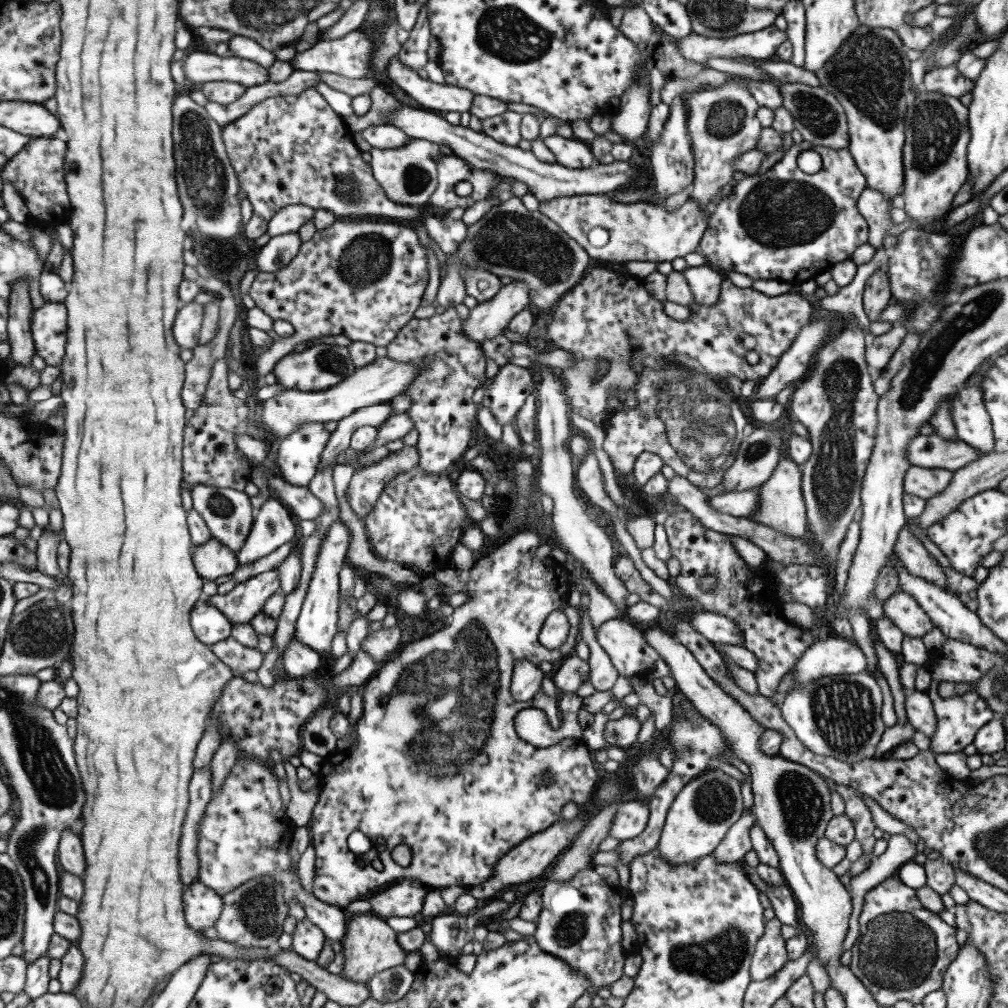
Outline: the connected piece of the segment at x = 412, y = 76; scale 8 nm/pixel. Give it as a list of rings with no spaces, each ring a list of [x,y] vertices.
[[[395,56],[388,64],[388,76],[422,107],[442,112],[469,112],[475,94],[465,88],[422,79],[416,70],[404,66]]]

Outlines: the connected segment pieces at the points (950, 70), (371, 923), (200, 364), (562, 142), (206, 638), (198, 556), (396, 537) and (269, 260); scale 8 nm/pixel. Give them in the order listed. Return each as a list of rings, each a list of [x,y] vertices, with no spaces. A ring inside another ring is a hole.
[[[952,65],[926,72],[921,90],[960,98],[964,94],[971,93],[974,85],[973,80],[962,76],[956,65]]]
[[[370,913],[353,916],[348,921],[348,929],[342,940],[342,946],[344,968],[340,976],[365,984],[377,972],[404,965],[404,960],[409,954],[400,946],[397,941],[397,932],[386,923],[386,920]]]
[[[219,320],[219,331],[212,342],[193,348],[193,357],[185,363],[185,381],[181,390],[181,399],[185,408],[201,410],[203,396],[211,377],[215,360],[221,358],[226,350],[230,330],[234,322]]]
[[[554,134],[542,140],[542,142],[554,154],[556,163],[567,168],[589,168],[595,163],[589,145],[576,138],[568,139]]]
[[[204,595],[192,609],[190,625],[198,641],[209,646],[229,638],[233,628],[228,617]]]
[[[214,537],[206,544],[193,549],[196,572],[206,581],[215,581],[219,576],[232,575],[239,567],[237,553],[224,546]]]
[[[420,465],[408,468],[396,474],[393,480],[385,485],[380,498],[375,504],[374,512],[363,519],[367,528],[367,535],[375,556],[384,560],[399,562],[404,568],[409,568],[420,574],[421,578],[433,576],[437,570],[448,567],[446,562],[451,558],[454,547],[457,546],[465,528],[476,523],[462,506],[456,491],[456,483],[450,479],[450,470],[438,474],[424,472]]]
[[[298,233],[271,237],[256,257],[257,268],[262,272],[276,272],[284,268],[299,253],[301,244]]]

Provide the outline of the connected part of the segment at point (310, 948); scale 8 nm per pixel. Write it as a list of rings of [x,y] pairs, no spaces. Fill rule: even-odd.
[[[310,919],[298,921],[293,934],[292,951],[306,960],[315,961],[327,941],[325,934]]]

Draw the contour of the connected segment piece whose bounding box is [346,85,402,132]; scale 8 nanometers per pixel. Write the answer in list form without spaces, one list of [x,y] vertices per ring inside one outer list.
[[[382,85],[373,88],[369,95],[371,96],[372,111],[364,116],[346,119],[347,126],[352,132],[361,132],[368,126],[386,124],[389,121],[389,116],[402,105]]]

